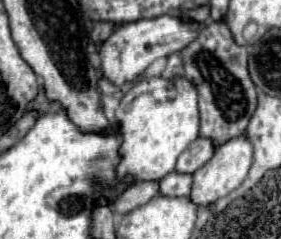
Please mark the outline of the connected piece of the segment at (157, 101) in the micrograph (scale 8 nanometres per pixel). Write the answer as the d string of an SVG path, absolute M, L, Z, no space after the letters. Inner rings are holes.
M162 76L144 78L120 100L114 118L122 134L118 178L122 180L126 174L132 174L138 180L162 180L174 170L178 156L188 144L200 136L198 92L190 80L180 76L172 80Z

